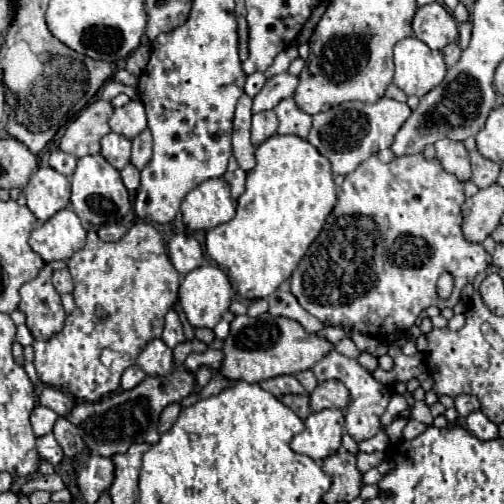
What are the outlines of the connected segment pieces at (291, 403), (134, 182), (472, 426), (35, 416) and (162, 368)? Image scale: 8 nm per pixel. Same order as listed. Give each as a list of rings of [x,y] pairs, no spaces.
[[[287,394],[281,398],[281,402],[291,408],[301,420],[305,420],[309,414],[311,414],[311,408],[309,408],[309,396],[307,394],[301,394],[301,396],[293,396],[293,394]]]
[[[129,164],[121,170],[121,178],[123,178],[123,184],[127,186],[127,190],[131,194],[135,194],[137,188],[139,188],[139,170],[133,164]]]
[[[473,412],[471,416],[467,416],[465,426],[479,440],[495,440],[499,436],[497,424],[493,424],[483,412]]]
[[[37,406],[33,412],[31,412],[31,428],[35,432],[35,436],[45,436],[49,432],[53,432],[53,426],[55,426],[55,420],[59,416],[55,412],[51,412],[49,408],[45,406]]]
[[[151,340],[139,354],[137,364],[147,376],[169,376],[173,370],[173,352],[163,340]]]

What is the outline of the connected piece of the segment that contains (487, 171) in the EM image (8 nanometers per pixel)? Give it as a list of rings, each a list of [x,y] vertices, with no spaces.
[[[471,152],[469,156],[471,156],[471,170],[473,170],[473,178],[471,178],[473,184],[477,188],[487,188],[495,184],[499,176],[499,164],[483,158],[479,152]]]

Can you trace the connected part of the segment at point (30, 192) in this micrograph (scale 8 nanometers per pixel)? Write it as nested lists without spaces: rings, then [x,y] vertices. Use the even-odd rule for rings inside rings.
[[[39,166],[39,170],[29,178],[29,184],[23,188],[23,194],[27,198],[29,210],[37,216],[39,222],[45,222],[59,210],[67,208],[71,182],[57,170]]]

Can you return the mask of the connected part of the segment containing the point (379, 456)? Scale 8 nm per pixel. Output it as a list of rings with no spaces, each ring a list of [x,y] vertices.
[[[373,452],[373,454],[357,454],[357,468],[361,472],[367,472],[371,470],[373,466],[377,466],[381,460],[385,458],[383,452]]]

